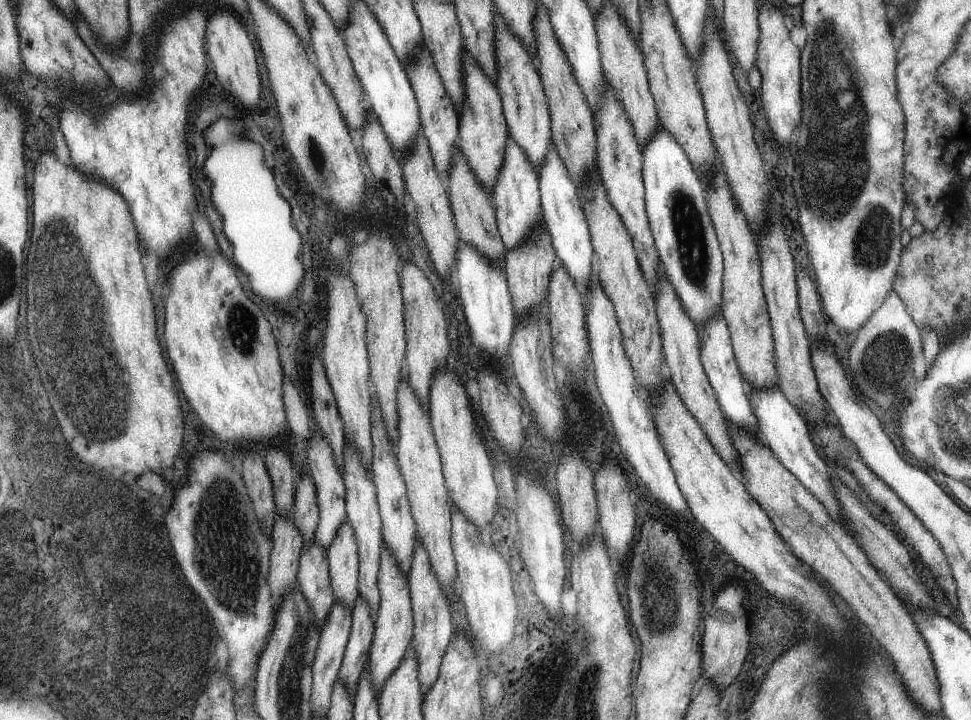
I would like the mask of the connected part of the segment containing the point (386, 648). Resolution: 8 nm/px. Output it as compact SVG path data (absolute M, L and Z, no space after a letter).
M388 548L382 550L380 577L378 578L378 590L381 590L380 608L375 618L375 634L369 652L367 664L368 676L372 676L372 686L376 692L380 692L386 684L386 680L401 666L402 658L405 658L406 650L413 640L413 602L408 586L408 578L398 568L398 562L390 554Z

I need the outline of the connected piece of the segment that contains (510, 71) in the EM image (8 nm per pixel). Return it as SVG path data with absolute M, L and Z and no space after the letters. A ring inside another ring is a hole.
M500 14L494 18L494 48L498 62L496 86L504 103L505 119L510 128L509 136L514 138L514 142L518 142L518 146L522 146L522 150L526 150L526 158L540 175L553 134L552 115L549 113L540 71L535 59L530 56L530 50L526 50L526 46L522 46L522 42L508 30L508 22L504 22Z

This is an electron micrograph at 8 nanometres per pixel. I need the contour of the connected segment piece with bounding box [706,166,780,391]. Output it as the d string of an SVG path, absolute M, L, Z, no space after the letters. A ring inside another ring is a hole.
M718 166L718 174L710 180L710 187L706 192L706 202L709 202L711 218L717 229L717 237L720 239L721 251L724 255L725 278L722 286L722 315L729 325L732 335L733 350L737 356L737 364L746 383L754 391L772 391L780 380L777 378L776 343L773 339L773 327L770 322L769 307L765 290L762 288L761 257L758 252L757 240L754 239L753 228L742 210L738 208L732 192L730 182L726 178L724 166Z

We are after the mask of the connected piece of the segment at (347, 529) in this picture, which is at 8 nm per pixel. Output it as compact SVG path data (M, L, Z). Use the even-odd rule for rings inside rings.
M347 519L334 536L334 541L326 551L330 566L330 582L337 602L342 606L354 608L360 595L360 555L357 535Z

